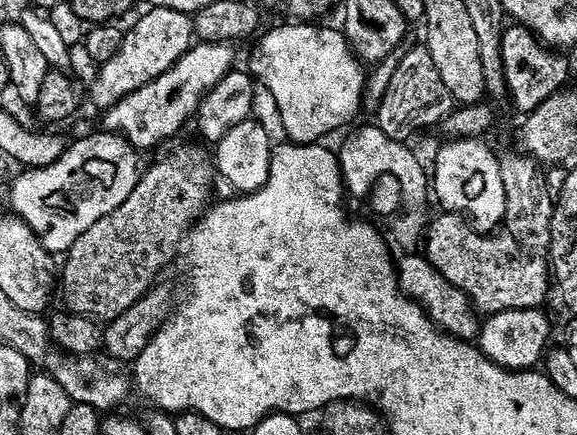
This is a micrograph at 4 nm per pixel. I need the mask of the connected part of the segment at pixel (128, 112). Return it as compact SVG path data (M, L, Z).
M199 41L192 44L163 74L137 87L102 114L104 130L119 134L136 150L151 149L158 141L171 137L187 120L196 116L199 100L225 74L232 72L235 61L234 44L225 41Z

